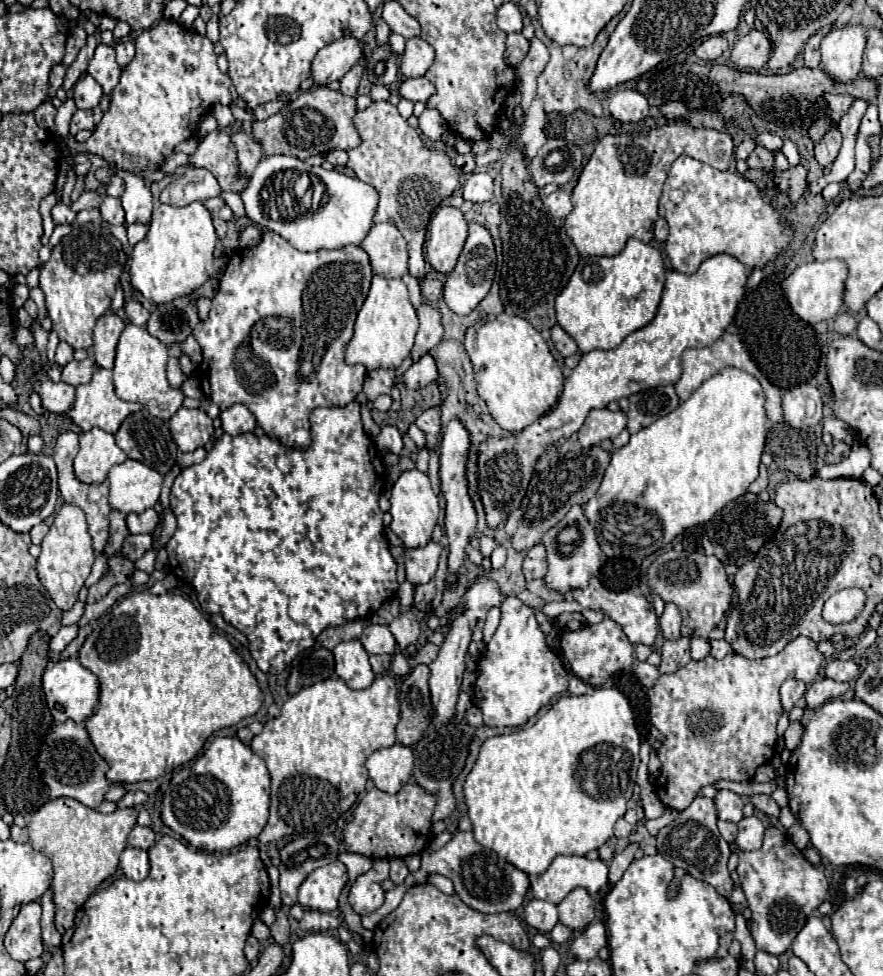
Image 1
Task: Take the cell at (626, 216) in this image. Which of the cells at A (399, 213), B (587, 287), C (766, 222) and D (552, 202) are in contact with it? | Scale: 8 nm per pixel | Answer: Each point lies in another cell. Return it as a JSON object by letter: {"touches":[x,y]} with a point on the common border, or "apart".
{"A":"apart","B":{"touches":[620,251]},"C":{"touches":[670,167]},"D":{"touches":[572,207]}}

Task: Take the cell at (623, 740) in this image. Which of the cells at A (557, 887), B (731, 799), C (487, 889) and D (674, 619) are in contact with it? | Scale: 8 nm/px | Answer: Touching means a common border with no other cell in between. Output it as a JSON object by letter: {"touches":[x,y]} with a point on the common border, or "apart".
{"A":{"touches":[554,858]},"B":"apart","C":{"touches":[498,855]},"D":"apart"}

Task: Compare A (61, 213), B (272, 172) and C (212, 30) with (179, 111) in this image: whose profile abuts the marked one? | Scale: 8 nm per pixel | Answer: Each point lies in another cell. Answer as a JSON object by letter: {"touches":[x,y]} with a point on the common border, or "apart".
{"A":"apart","B":"apart","C":{"touches":[209,39]}}

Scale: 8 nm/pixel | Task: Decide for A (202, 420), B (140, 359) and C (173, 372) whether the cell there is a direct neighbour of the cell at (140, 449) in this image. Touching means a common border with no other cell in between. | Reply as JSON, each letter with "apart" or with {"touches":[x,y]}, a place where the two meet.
{"A":{"touches":[172,436]},"B":{"touches":[154,415]},"C":"apart"}

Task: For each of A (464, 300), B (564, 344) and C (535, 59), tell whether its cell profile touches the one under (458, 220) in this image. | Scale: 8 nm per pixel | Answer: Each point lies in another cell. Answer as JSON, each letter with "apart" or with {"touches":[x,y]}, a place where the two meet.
{"A":{"touches":[460,251]},"B":"apart","C":"apart"}

